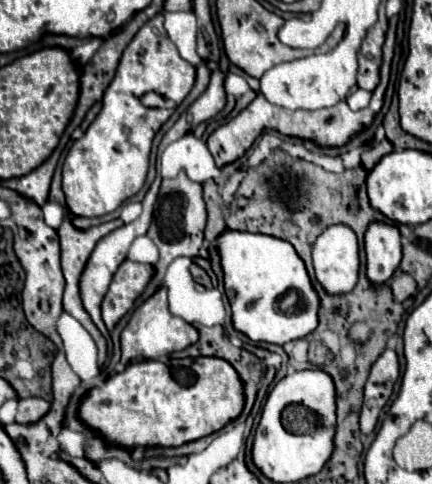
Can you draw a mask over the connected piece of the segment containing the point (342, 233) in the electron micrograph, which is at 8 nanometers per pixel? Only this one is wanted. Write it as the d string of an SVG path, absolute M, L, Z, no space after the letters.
M333 224L325 228L313 244L315 276L329 294L347 294L357 284L359 276L359 244L355 232L347 224Z

